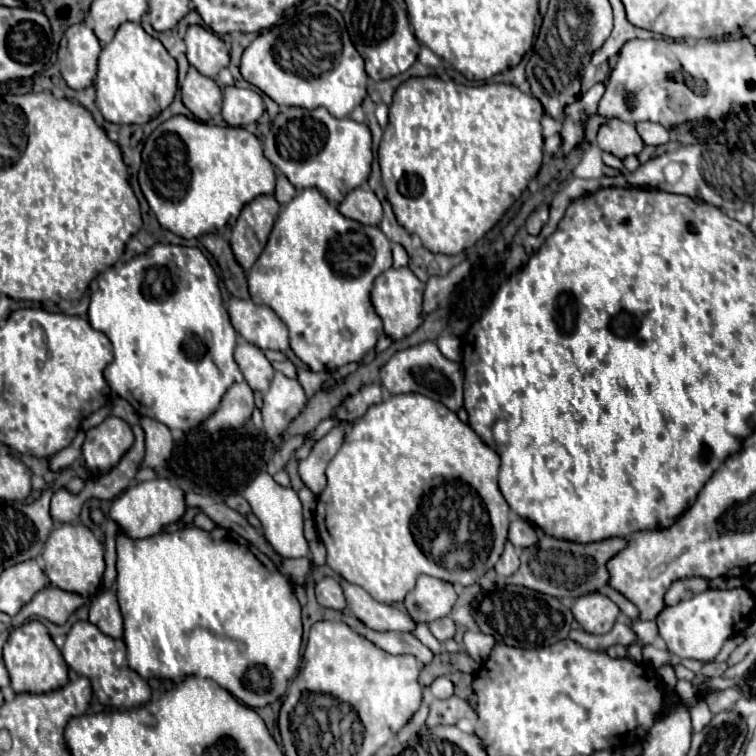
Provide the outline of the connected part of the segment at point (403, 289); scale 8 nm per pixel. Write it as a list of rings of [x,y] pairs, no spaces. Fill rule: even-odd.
[[[390,268],[382,272],[374,280],[374,288],[370,294],[370,302],[376,308],[376,314],[384,322],[384,334],[392,340],[402,340],[418,330],[424,322],[422,316],[422,298],[424,298],[424,284],[412,274],[410,268]]]

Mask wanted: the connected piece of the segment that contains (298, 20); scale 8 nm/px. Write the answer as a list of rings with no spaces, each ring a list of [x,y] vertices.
[[[314,4],[304,10],[300,10],[294,18],[264,30],[242,54],[240,62],[240,74],[246,82],[260,88],[266,96],[270,96],[276,104],[284,106],[298,106],[313,110],[318,106],[324,106],[332,116],[346,118],[350,112],[360,106],[360,102],[366,96],[366,84],[368,76],[364,72],[364,60],[356,52],[346,28],[342,14],[332,8],[330,4]]]

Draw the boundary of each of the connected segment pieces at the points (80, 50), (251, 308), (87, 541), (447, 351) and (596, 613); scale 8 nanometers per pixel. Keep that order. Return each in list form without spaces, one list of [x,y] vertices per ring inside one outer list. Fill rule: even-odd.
[[[86,24],[70,26],[58,48],[58,64],[66,84],[74,90],[88,88],[96,76],[100,42]]]
[[[230,298],[228,314],[236,332],[260,350],[286,352],[290,348],[284,322],[268,306],[256,306],[252,300]]]
[[[56,524],[50,532],[42,558],[46,562],[44,572],[50,578],[50,584],[62,588],[66,592],[74,592],[80,596],[94,596],[100,588],[100,580],[104,574],[104,546],[92,534],[88,526],[82,524]]]
[[[440,336],[436,344],[438,344],[440,352],[442,352],[448,360],[462,362],[462,346],[460,346],[460,340],[458,340],[458,338],[454,338],[454,336]]]
[[[592,592],[576,600],[576,604],[572,606],[572,614],[586,632],[604,634],[610,632],[612,626],[616,624],[620,610],[608,596]]]

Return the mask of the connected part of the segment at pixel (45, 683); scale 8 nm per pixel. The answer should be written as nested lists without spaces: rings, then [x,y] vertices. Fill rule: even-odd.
[[[26,622],[18,628],[14,628],[4,644],[4,664],[10,674],[10,686],[16,694],[20,692],[50,692],[56,688],[62,688],[68,682],[68,666],[60,654],[60,650],[54,646],[46,626],[42,622]]]

